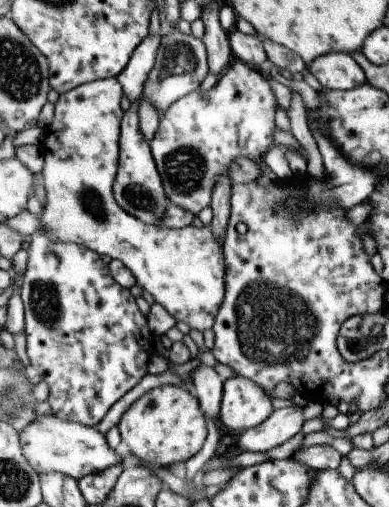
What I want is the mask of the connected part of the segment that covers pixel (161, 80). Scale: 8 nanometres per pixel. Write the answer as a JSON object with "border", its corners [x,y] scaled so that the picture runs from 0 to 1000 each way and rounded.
{"border":[[[452,53],[422,73],[396,136],[375,164],[368,191],[391,199],[414,227],[468,191],[506,179],[540,142],[537,110],[522,77],[476,69]]]}

